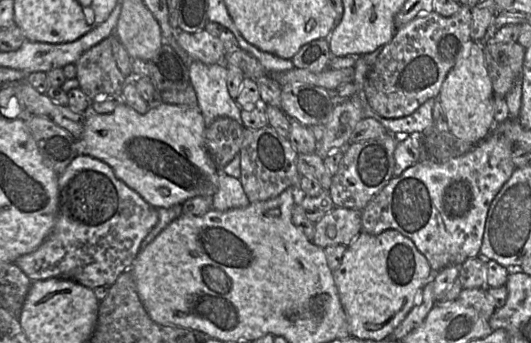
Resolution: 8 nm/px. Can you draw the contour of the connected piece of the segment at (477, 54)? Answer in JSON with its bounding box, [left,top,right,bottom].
[438,39,495,145]

